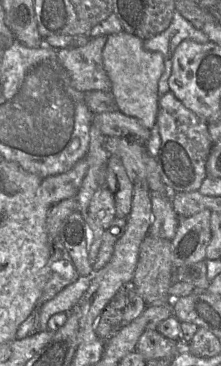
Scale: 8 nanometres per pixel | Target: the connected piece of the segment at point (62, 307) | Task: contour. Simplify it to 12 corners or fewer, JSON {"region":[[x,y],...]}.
{"region":[[91,276],[78,279],[46,302],[39,331],[49,319],[69,313],[89,288]]}

